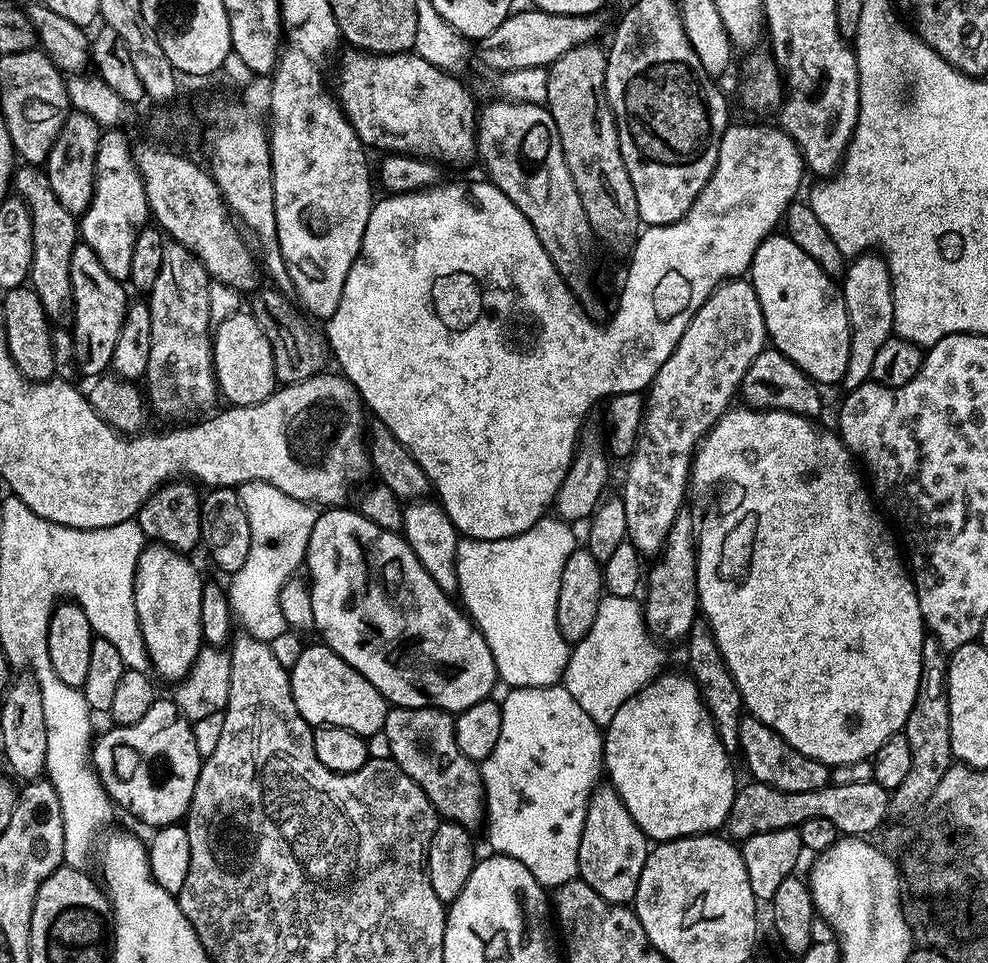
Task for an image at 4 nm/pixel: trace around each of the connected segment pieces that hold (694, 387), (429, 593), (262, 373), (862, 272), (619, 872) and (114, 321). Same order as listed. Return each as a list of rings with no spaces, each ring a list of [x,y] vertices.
[[[751,279],[726,280],[712,291],[710,298],[701,300],[694,318],[690,318],[690,326],[686,326],[678,346],[674,346],[674,354],[662,362],[662,370],[654,373],[646,392],[646,415],[640,422],[632,455],[626,460],[628,469],[624,472],[622,491],[627,539],[637,552],[656,554],[663,549],[670,530],[677,523],[676,515],[684,504],[684,490],[686,492],[690,486],[692,457],[696,454],[697,446],[728,411],[733,403],[732,395],[737,395],[740,383],[746,378],[746,370],[750,370],[754,358],[764,352],[768,343],[766,318],[762,318],[762,306]]]
[[[348,506],[329,507],[321,511],[314,522],[314,530],[310,534],[308,543],[306,572],[310,577],[312,601],[314,602],[314,628],[315,631],[320,631],[319,639],[328,647],[333,648],[347,664],[354,666],[358,674],[365,676],[383,694],[389,705],[397,708],[441,708],[442,711],[449,714],[459,714],[470,706],[474,706],[474,702],[482,702],[493,695],[492,687],[497,687],[498,677],[494,666],[494,654],[490,654],[490,646],[486,646],[486,638],[465,615],[461,605],[449,593],[443,592],[438,582],[430,578],[430,574],[426,574],[422,562],[418,562],[414,550],[410,550],[403,535],[379,528],[374,522],[366,519],[359,510],[351,512]]]
[[[241,310],[234,313],[226,322],[215,325],[212,338],[212,365],[216,371],[216,382],[221,397],[228,399],[232,406],[250,406],[265,400],[271,392],[275,392],[278,381],[274,374],[274,354],[270,350],[270,338],[262,334],[262,326],[252,317],[251,311]]]
[[[869,250],[863,256],[855,257],[844,269],[842,291],[850,326],[850,362],[846,362],[842,384],[845,389],[851,390],[871,381],[874,357],[878,349],[894,335],[892,275],[883,255]]]
[[[611,786],[600,787],[593,787],[588,797],[588,809],[582,826],[582,842],[578,846],[579,879],[588,883],[606,902],[628,906],[636,899],[638,878],[642,874],[642,866],[650,851],[650,841],[630,818],[630,812],[626,810],[616,789]]]
[[[83,242],[76,243],[74,254],[70,254],[70,286],[74,286],[74,322],[70,331],[76,371],[81,377],[99,378],[112,367],[114,345],[118,342],[118,330],[122,330],[130,297],[124,293],[125,285],[106,271],[106,266],[98,262],[98,254]]]

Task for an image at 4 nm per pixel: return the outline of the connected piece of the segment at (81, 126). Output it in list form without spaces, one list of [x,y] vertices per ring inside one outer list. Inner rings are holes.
[[[69,111],[66,122],[54,142],[46,161],[46,171],[50,190],[58,197],[58,202],[73,214],[82,214],[90,206],[96,182],[96,159],[101,127],[85,112]]]

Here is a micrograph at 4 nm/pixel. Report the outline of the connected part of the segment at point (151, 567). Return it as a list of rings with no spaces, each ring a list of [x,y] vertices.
[[[149,543],[140,549],[132,581],[134,606],[151,671],[171,682],[180,682],[189,675],[202,649],[200,615],[205,581],[200,580],[199,570],[188,559],[185,553],[175,552],[165,544]]]

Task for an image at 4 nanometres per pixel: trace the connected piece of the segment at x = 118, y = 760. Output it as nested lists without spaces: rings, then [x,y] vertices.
[[[158,698],[154,702],[154,706],[150,706],[150,710],[146,710],[146,715],[141,718],[139,722],[133,724],[117,724],[109,727],[109,732],[104,732],[95,737],[92,745],[92,766],[96,770],[96,776],[100,780],[102,786],[107,790],[108,796],[112,799],[113,805],[125,808],[132,816],[137,816],[144,824],[149,824],[149,829],[155,830],[157,828],[165,828],[168,824],[179,824],[188,815],[188,807],[194,798],[194,786],[198,782],[198,774],[200,773],[200,766],[202,758],[198,754],[198,746],[194,746],[194,734],[192,733],[192,724],[190,721],[180,713],[180,708],[175,702],[175,699]]]

